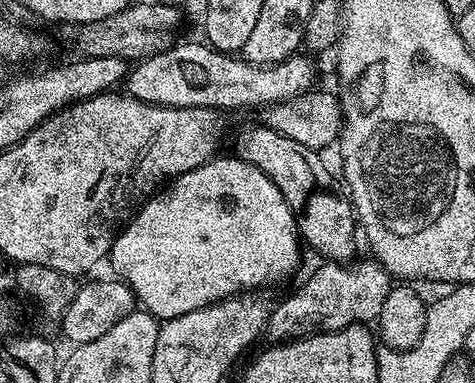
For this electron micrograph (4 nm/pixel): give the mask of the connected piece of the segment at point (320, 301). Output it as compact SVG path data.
M375 259L348 263L321 263L321 266L294 291L290 297L272 306L267 337L273 343L284 343L298 337L330 329L345 329L348 325L376 322L391 288L391 278Z

